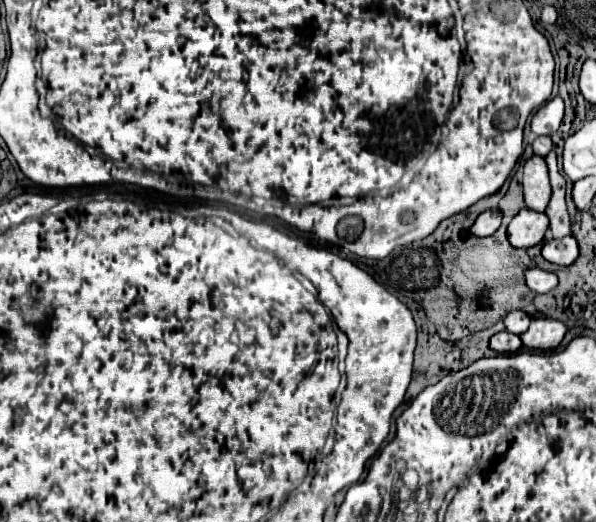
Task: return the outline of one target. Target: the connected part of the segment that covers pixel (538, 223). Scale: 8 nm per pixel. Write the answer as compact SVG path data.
M520 210L508 224L508 240L514 248L532 248L544 240L548 216L534 210Z

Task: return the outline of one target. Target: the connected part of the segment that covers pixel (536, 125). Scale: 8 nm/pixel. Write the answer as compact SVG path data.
M556 96L548 104L540 106L540 110L532 116L532 122L530 122L532 132L536 136L554 134L562 122L562 116L564 116L564 102L560 96Z

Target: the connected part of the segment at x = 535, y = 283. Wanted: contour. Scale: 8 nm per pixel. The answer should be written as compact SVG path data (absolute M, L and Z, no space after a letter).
M530 268L530 270L526 270L526 284L530 290L534 290L538 294L546 294L552 288L556 288L558 278L556 278L556 274L546 272L542 268Z

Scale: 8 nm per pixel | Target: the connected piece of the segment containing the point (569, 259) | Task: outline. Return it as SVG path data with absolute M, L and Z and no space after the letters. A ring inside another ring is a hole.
M566 236L560 240L548 240L542 246L542 256L558 266L570 266L578 258L578 242L574 236Z

